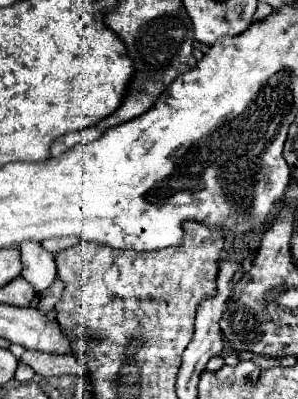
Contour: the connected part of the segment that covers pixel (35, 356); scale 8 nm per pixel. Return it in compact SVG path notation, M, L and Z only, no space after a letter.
M25 351L21 361L29 365L35 373L51 377L51 375L65 375L71 373L71 357L69 355L51 355L41 351Z

